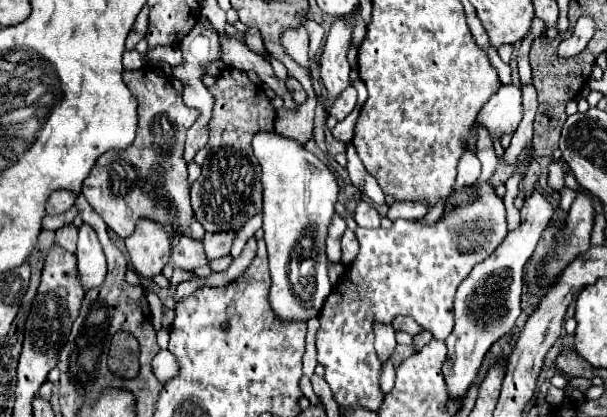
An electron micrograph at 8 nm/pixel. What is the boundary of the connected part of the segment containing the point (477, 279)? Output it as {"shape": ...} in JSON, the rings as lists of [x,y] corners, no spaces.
{"shape":[[[533,192],[531,198],[525,198],[519,228],[509,232],[503,244],[487,260],[479,262],[461,282],[455,296],[455,328],[445,340],[449,354],[443,364],[443,376],[451,398],[465,396],[467,388],[477,378],[485,352],[491,348],[493,342],[497,342],[513,328],[517,316],[521,314],[519,304],[521,304],[521,288],[523,288],[523,278],[521,278],[523,266],[527,258],[533,254],[541,238],[541,232],[549,224],[551,216],[553,216],[553,206],[539,192]]]}

